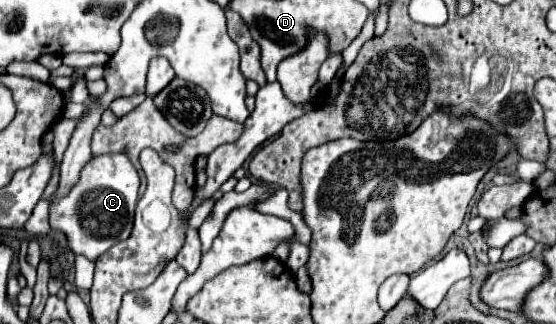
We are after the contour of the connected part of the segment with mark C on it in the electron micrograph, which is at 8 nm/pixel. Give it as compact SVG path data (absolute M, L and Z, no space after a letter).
M111 153L93 157L87 169L83 169L79 183L71 189L71 195L67 195L67 199L51 201L51 229L65 233L67 245L73 253L81 253L93 261L109 247L131 235L137 195L139 175L127 155Z

